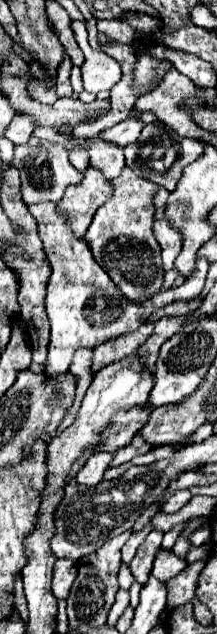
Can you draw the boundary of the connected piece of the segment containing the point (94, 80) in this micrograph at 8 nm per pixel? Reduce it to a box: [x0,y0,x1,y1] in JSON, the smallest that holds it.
[71,20,121,93]

